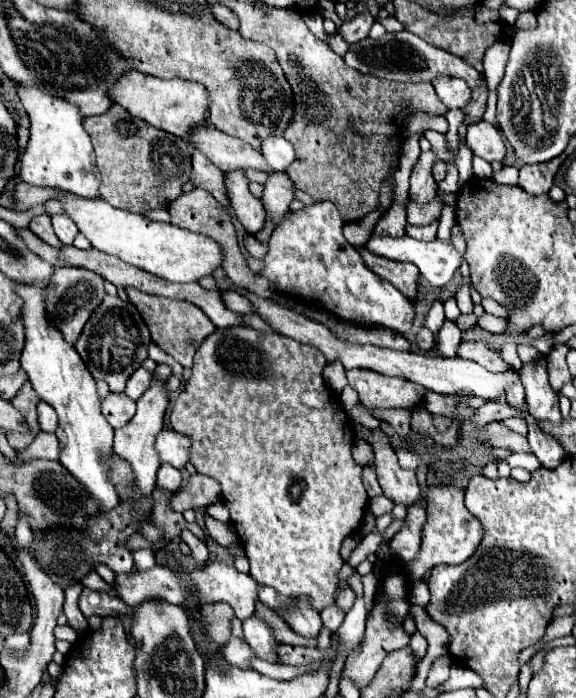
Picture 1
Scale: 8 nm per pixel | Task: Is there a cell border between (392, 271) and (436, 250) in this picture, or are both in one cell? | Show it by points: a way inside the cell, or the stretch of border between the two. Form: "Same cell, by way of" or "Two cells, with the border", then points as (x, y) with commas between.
Two cells, with the border (365, 246), (371, 253), (377, 254), (379, 257), (389, 258), (391, 261), (396, 262), (415, 264), (419, 268), (419, 275)

